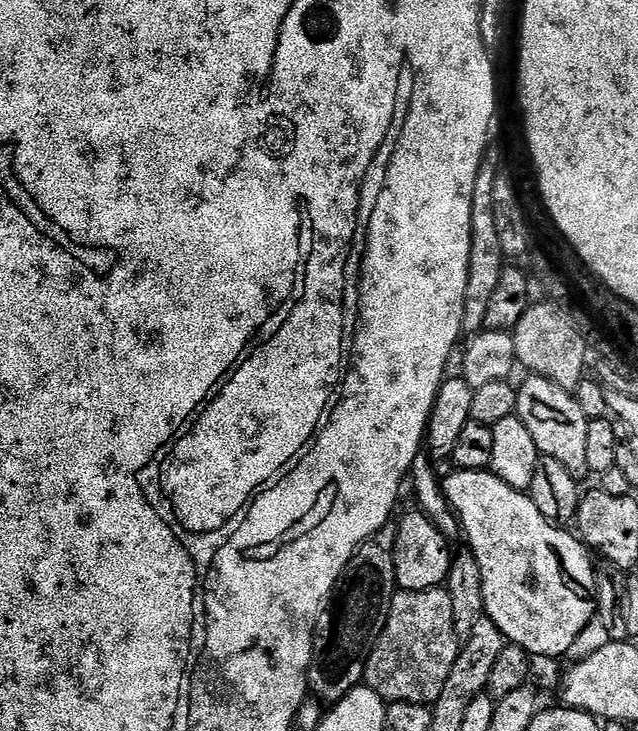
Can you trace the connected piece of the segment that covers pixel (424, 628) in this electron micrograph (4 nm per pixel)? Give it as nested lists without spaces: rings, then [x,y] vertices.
[[[447,587],[427,588],[424,592],[397,591],[390,618],[386,622],[386,630],[370,661],[370,686],[388,702],[431,705],[439,700],[460,657],[462,636],[460,640],[456,620],[458,614],[454,610],[452,595]]]

